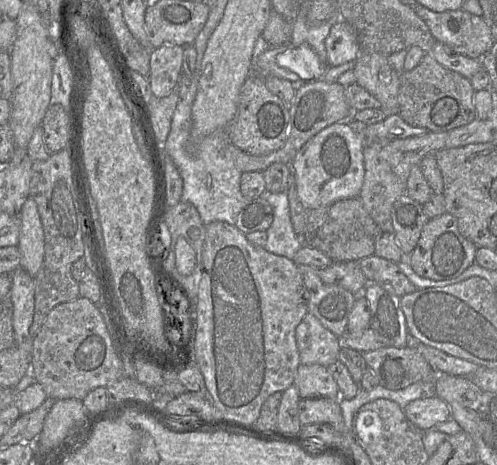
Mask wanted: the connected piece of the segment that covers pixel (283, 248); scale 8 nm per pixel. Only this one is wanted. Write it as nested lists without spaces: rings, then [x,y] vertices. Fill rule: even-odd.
[[[266,190],[263,197],[273,211],[273,220],[266,230],[267,240],[263,248],[275,255],[293,260],[303,246],[303,240],[294,231],[287,192],[272,193]]]

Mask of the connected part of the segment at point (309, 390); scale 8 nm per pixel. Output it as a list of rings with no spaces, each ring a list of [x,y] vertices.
[[[300,364],[296,372],[294,384],[299,390],[301,399],[340,397],[338,385],[329,369],[319,364]]]

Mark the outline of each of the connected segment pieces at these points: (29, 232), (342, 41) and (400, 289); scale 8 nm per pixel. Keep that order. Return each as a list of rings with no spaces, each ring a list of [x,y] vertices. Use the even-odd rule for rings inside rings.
[[[30,196],[20,211],[20,234],[18,248],[21,253],[20,266],[33,278],[44,260],[44,231],[34,199]]]
[[[342,19],[336,21],[325,40],[328,66],[355,61],[360,53],[354,28]]]
[[[372,255],[358,263],[369,282],[378,284],[392,294],[401,297],[418,290],[392,261]]]

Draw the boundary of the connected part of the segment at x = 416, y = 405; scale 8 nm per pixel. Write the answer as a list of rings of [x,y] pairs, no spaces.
[[[436,395],[411,401],[402,410],[408,421],[423,432],[451,418],[449,405]]]

